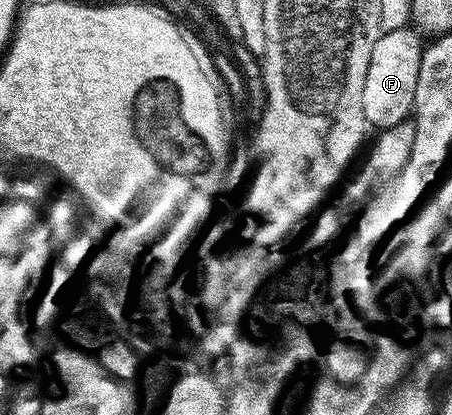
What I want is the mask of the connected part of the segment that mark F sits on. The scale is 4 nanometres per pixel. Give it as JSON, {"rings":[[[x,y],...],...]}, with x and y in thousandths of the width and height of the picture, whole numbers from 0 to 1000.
{"rings":[[[914,65],[863,70],[845,77],[843,92],[830,104],[830,123],[821,123],[821,152],[812,161],[812,200],[803,200],[803,267],[810,284],[836,282],[843,296],[876,296],[898,289],[914,272],[918,239],[918,190],[927,190],[927,152],[936,96]]]}

